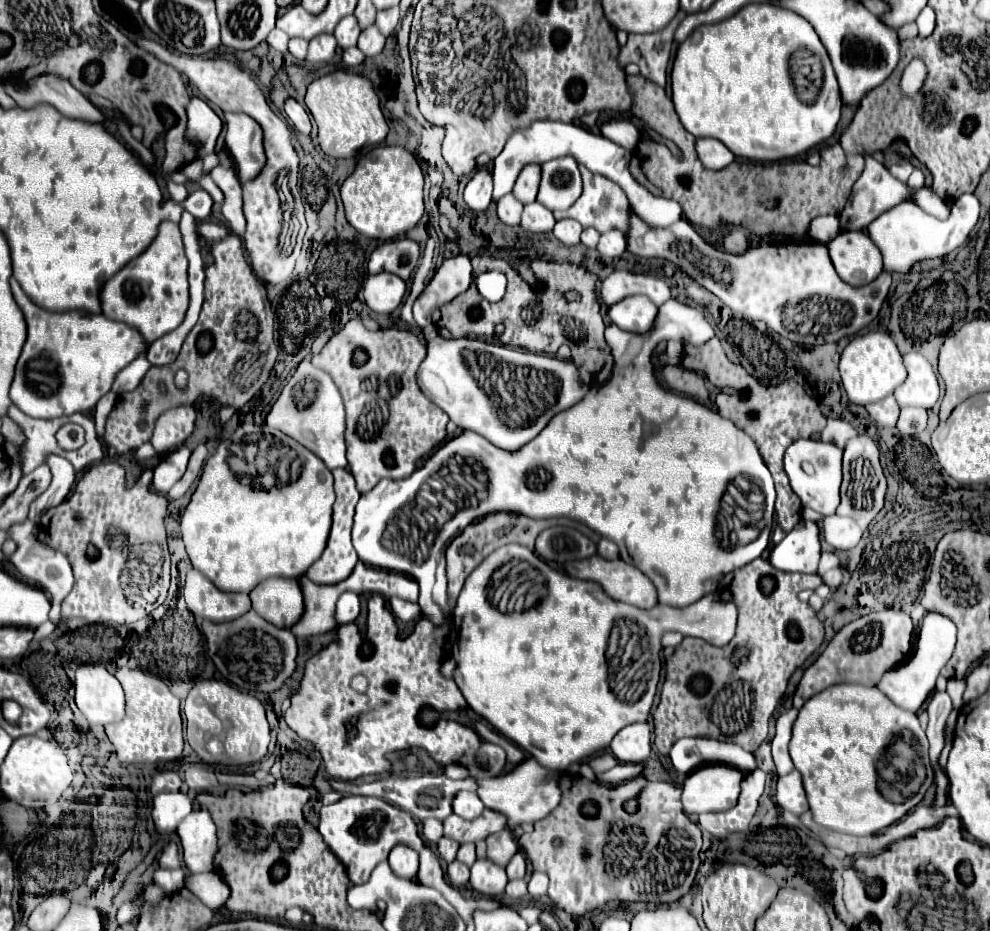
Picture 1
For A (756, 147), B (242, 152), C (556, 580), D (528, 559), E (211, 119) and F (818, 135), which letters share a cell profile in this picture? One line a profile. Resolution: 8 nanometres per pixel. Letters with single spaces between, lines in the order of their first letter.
A F
B
C D
E

